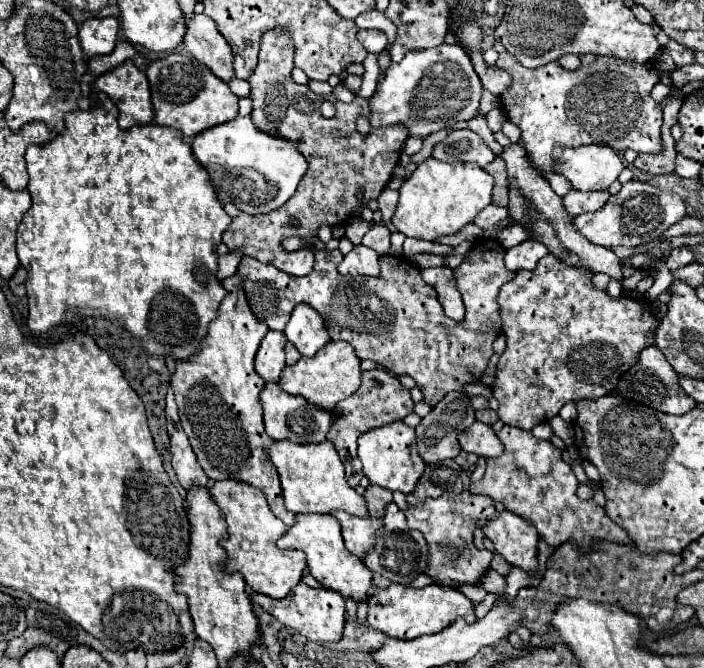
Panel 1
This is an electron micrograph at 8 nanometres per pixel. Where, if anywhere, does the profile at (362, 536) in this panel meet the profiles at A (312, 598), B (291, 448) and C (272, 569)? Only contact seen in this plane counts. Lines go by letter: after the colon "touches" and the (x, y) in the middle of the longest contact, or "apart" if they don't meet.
A: apart
B: touches (350, 514)
C: apart

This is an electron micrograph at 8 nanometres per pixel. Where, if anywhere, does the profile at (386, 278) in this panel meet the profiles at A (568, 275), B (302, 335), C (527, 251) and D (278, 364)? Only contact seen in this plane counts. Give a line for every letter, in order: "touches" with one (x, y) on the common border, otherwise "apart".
A: touches (497, 301)
B: touches (315, 310)
C: touches (505, 265)
D: touches (276, 330)

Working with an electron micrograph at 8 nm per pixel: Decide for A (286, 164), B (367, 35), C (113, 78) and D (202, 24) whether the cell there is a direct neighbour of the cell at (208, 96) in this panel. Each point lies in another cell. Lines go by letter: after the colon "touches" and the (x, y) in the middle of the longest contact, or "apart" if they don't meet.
A: touches (214, 126)
B: apart
C: touches (150, 96)
D: touches (217, 76)

